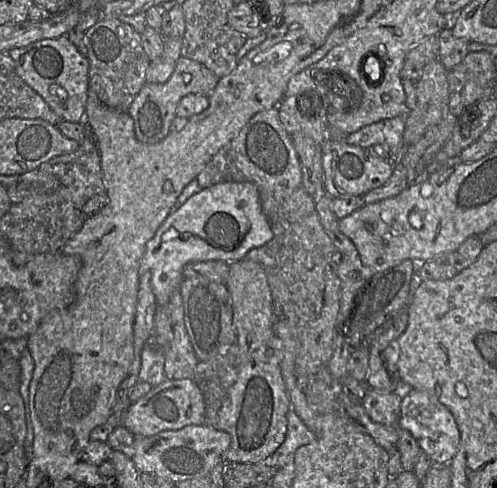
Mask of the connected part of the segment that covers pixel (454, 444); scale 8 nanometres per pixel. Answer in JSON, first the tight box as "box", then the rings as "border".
{"box":[397,387,460,464],"border":[[[402,387],[401,410],[397,426],[413,436],[432,463],[449,464],[458,450],[460,434],[453,415],[434,396],[424,391]]]}

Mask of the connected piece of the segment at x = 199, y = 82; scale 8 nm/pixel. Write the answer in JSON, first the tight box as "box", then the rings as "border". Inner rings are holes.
{"box":[127,56,219,144],"border":[[[181,56],[171,77],[165,83],[145,83],[128,108],[127,112],[134,121],[136,138],[146,144],[163,140],[171,132],[170,126],[177,116],[176,111],[180,100],[188,94],[209,96],[219,79],[203,64]]]}

